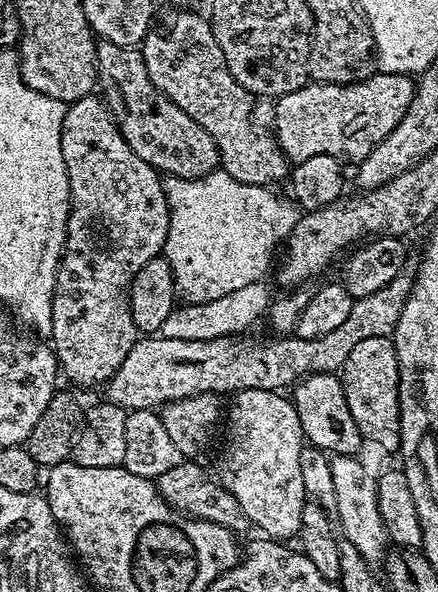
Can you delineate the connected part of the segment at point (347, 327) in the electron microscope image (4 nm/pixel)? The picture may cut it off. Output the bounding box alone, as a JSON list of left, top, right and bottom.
[106,273,412,410]

